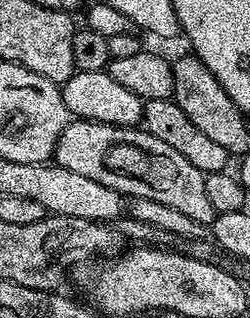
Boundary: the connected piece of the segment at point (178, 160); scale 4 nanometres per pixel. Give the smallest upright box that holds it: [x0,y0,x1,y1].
[55,120,215,226]

